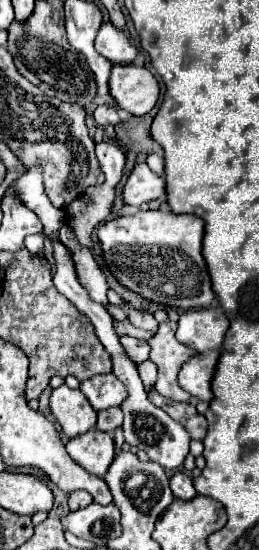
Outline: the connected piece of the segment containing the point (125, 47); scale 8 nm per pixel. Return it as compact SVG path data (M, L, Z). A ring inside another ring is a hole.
M112 22L100 26L96 36L96 50L112 64L130 64L138 54L138 50L130 44L128 36L122 30L114 28Z

